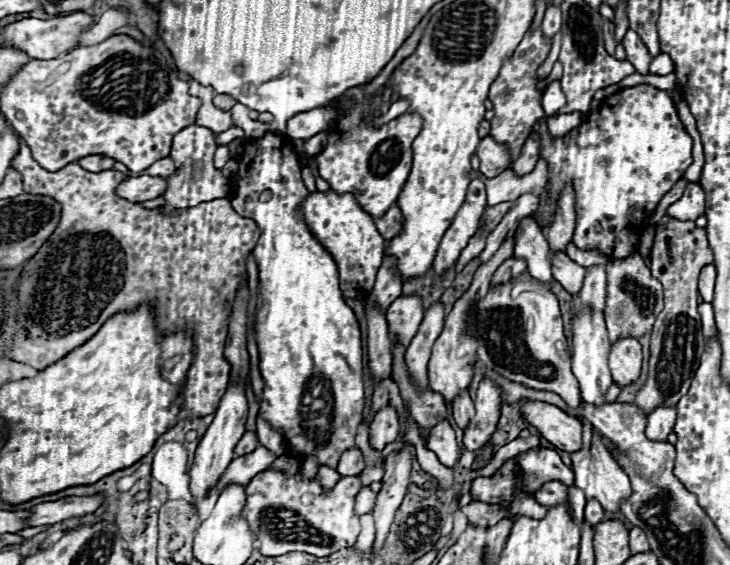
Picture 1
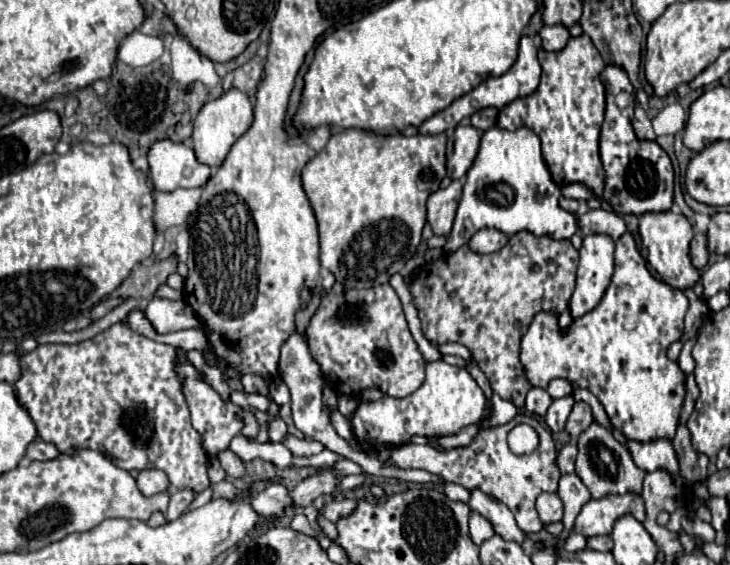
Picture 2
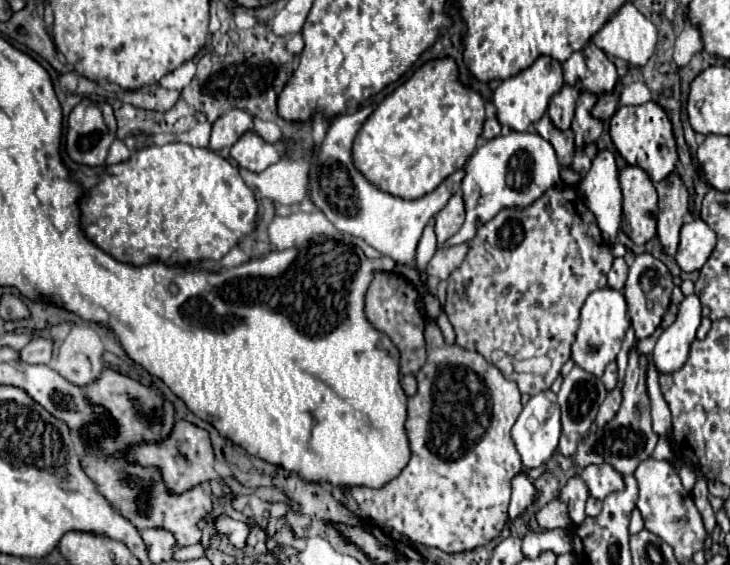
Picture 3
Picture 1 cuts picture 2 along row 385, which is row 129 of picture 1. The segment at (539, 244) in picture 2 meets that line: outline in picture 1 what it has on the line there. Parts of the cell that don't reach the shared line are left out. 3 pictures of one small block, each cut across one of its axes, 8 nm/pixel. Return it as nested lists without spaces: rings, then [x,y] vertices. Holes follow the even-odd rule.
[[[540,28],[528,30],[526,36],[524,36],[524,40],[514,50],[514,54],[508,56],[502,62],[500,74],[498,74],[498,78],[490,86],[488,98],[494,104],[494,118],[490,120],[490,136],[498,144],[504,144],[508,148],[508,154],[510,154],[510,166],[508,168],[510,170],[512,170],[512,162],[520,156],[520,146],[524,146],[526,138],[530,136],[532,126],[540,118],[546,116],[541,104],[542,90],[538,90],[538,84],[544,82],[544,78],[538,78],[536,70],[548,58],[550,48],[552,48],[552,40],[546,38]]]

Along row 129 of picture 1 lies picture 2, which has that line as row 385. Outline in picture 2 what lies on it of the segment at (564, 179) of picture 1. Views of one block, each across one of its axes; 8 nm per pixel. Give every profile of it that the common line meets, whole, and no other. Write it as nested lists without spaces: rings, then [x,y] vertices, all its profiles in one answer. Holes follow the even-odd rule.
[[[628,232],[616,240],[614,260],[616,270],[602,302],[590,314],[576,318],[566,332],[558,330],[556,316],[548,312],[536,314],[528,332],[522,338],[520,358],[532,386],[546,388],[548,382],[554,378],[568,378],[578,388],[586,386],[604,406],[612,426],[620,430],[626,438],[636,442],[650,442],[658,438],[672,440],[678,428],[678,416],[686,394],[686,376],[676,362],[668,360],[666,348],[682,338],[684,316],[688,312],[688,298],[682,290],[656,280],[648,272],[646,262],[640,256],[634,238]]]

